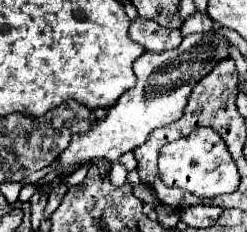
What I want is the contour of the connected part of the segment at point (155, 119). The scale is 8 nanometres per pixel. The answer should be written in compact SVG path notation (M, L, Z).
M213 33L189 35L183 39L181 47L167 53L143 53L133 67L137 75L137 85L125 91L125 95L121 95L117 103L109 109L107 117L101 119L97 125L93 125L89 133L71 137L69 147L55 161L57 163L55 171L65 179L69 177L69 171L77 169L79 165L103 157L111 161L109 178L113 185L119 187L126 183L128 171L119 163L121 155L141 147L141 143L147 141L153 129L177 121L183 113L183 107L187 103L193 85L201 81L225 57L229 57L227 39L223 35L213 35Z

